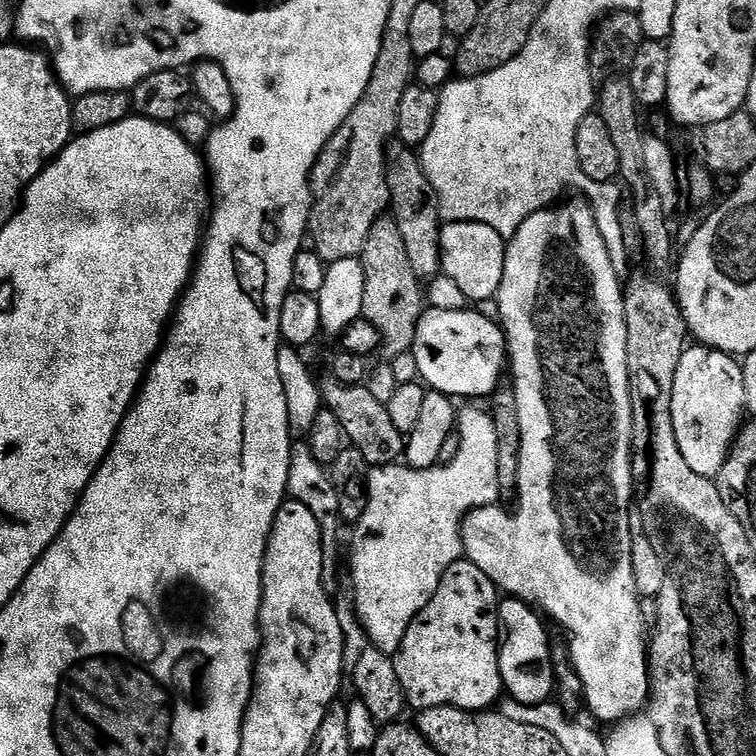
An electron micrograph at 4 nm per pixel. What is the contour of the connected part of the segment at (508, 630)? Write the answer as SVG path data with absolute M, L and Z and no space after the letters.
M501 599L500 677L504 683L503 691L523 704L543 704L554 696L556 672L552 669L553 645L548 644L548 632L543 623L541 613L525 600Z

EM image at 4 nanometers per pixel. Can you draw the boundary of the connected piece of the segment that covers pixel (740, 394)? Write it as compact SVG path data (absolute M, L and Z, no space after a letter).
M701 344L695 347L685 349L675 371L671 417L674 418L674 438L678 438L678 448L690 470L713 479L720 475L729 454L724 451L724 444L732 447L739 433L746 412L745 387L741 363L735 357Z

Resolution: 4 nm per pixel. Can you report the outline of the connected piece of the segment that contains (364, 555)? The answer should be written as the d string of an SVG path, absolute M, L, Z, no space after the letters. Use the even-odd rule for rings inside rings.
M463 408L458 412L458 435L460 445L458 446L458 454L454 457L454 462L449 464L440 464L435 468L409 468L407 466L396 466L391 469L392 484L374 484L369 483L368 487L368 505L365 514L361 520L355 524L352 536L352 588L356 591L354 595L354 605L356 615L363 624L371 647L386 653L390 657L395 657L400 650L400 643L406 634L406 630L411 626L412 619L419 614L422 609L428 605L430 598L434 598L434 594L440 585L440 579L446 574L446 570L450 570L450 566L454 566L454 562L458 562L464 556L464 543L460 537L460 527L465 516L469 512L473 512L476 508L487 508L495 505L501 499L500 483L498 482L498 430L492 421L491 411L480 408Z

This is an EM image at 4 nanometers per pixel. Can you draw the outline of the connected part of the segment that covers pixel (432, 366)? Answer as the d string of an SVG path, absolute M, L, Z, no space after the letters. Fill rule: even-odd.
M429 307L420 317L412 353L418 362L419 379L433 392L441 392L444 396L459 398L459 396L491 397L501 387L500 375L505 375L509 367L508 340L504 336L503 327L495 319L483 316L480 312L472 312L468 308L462 310L438 310Z

